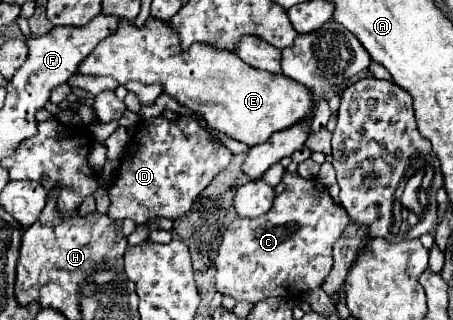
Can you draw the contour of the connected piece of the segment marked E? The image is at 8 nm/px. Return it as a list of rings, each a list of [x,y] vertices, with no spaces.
[[[119,17],[117,29],[111,35],[107,35],[103,41],[99,41],[99,45],[87,57],[87,61],[79,65],[79,73],[109,75],[117,79],[121,85],[125,85],[127,81],[139,81],[145,85],[159,83],[163,85],[165,95],[173,97],[183,107],[201,115],[213,131],[221,131],[237,141],[247,143],[249,147],[267,141],[273,133],[283,131],[301,119],[309,119],[313,109],[309,89],[299,85],[297,81],[291,81],[285,75],[273,75],[261,69],[251,69],[251,65],[245,65],[237,57],[237,53],[231,53],[227,49],[217,49],[207,43],[193,43],[189,51],[183,51],[179,33],[171,25],[167,25],[167,21],[155,19],[155,17],[149,17],[143,27],[137,27],[133,21]]]

